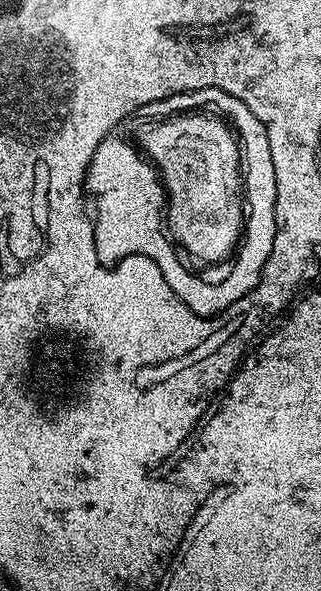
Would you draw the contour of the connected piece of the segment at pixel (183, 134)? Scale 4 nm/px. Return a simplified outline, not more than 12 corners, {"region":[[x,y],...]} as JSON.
{"region":[[214,120],[146,136],[170,220],[206,260],[236,246],[234,144]]}

